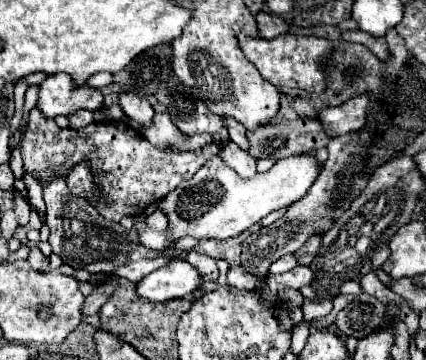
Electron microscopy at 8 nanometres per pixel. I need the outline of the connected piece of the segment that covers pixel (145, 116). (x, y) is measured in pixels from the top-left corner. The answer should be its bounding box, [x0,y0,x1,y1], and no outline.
[120,94,154,128]

